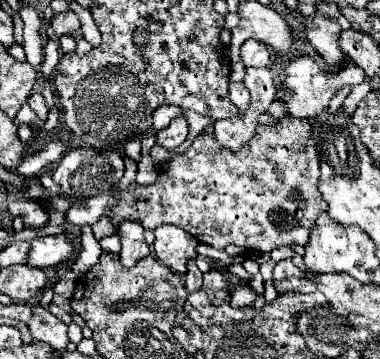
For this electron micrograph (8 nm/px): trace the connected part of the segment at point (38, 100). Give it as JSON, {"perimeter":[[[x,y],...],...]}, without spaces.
{"perimeter":[[[33,93],[33,95],[29,95],[29,105],[31,105],[31,109],[37,113],[37,117],[45,123],[47,121],[47,113],[49,113],[49,107],[47,107],[47,103],[45,103],[45,99],[43,99],[43,95],[41,93]]]}

